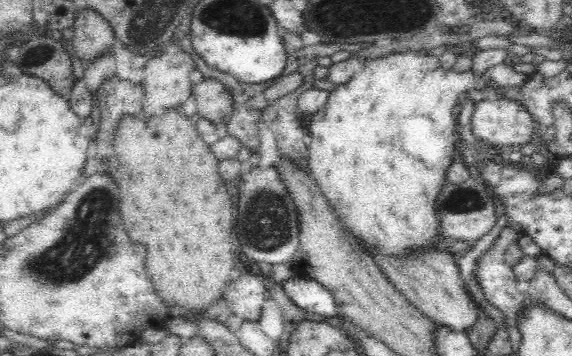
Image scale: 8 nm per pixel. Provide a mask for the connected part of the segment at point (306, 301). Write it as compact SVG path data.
M292 277L279 285L300 309L317 313L318 317L336 317L336 302L329 289L314 278Z

